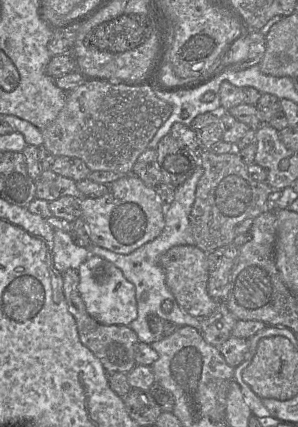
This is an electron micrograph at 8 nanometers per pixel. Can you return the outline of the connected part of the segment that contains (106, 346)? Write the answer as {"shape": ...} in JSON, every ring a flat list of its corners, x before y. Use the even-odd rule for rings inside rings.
{"shape":[[67,270,62,274,63,293,70,314,77,325,79,339,102,363,107,372,128,373,135,366,135,346,139,342,136,333,126,325,104,325,94,320,87,312,79,294,79,275,77,270]]}

